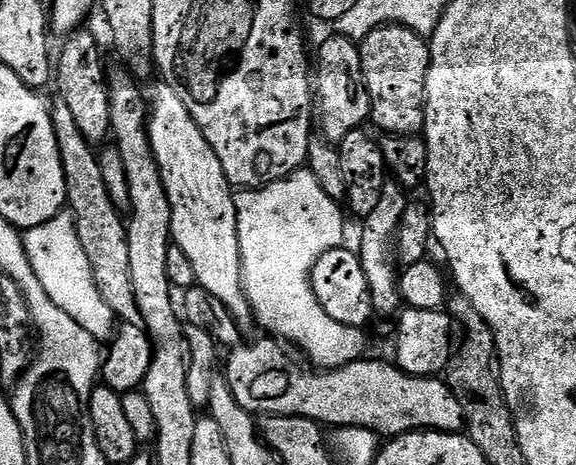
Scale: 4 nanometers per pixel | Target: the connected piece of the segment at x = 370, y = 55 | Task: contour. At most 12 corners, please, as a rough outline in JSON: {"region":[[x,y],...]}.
{"region":[[407,27],[373,29],[359,47],[369,119],[415,135],[431,53]]}

